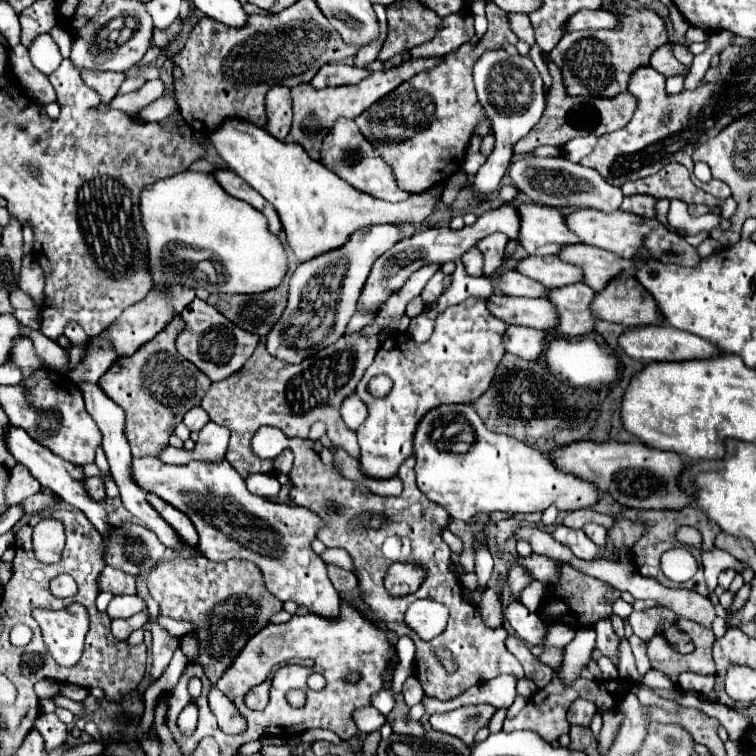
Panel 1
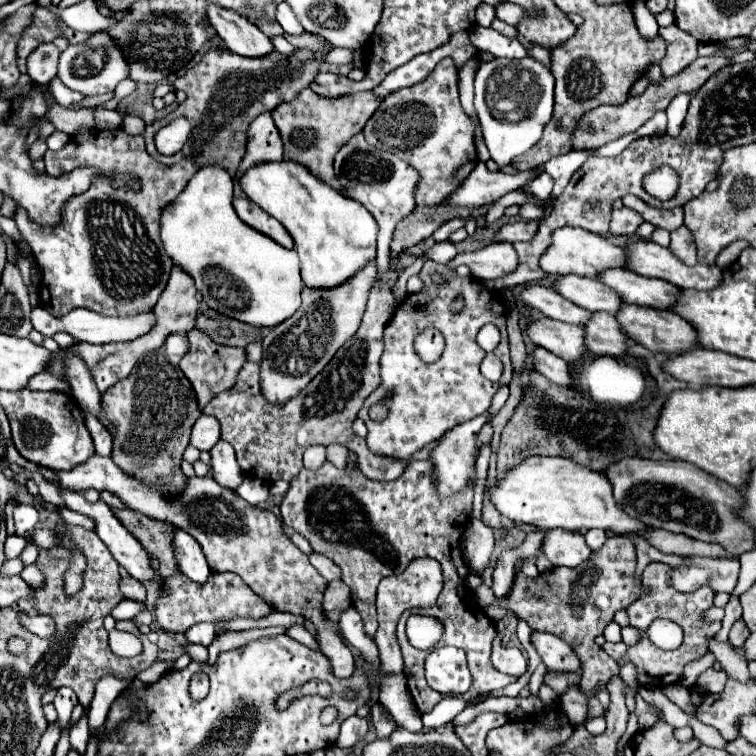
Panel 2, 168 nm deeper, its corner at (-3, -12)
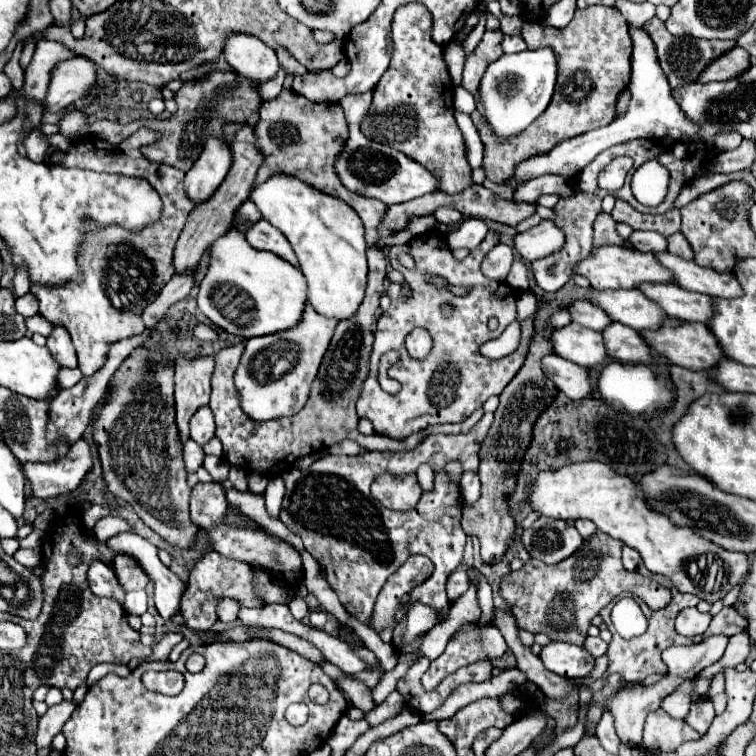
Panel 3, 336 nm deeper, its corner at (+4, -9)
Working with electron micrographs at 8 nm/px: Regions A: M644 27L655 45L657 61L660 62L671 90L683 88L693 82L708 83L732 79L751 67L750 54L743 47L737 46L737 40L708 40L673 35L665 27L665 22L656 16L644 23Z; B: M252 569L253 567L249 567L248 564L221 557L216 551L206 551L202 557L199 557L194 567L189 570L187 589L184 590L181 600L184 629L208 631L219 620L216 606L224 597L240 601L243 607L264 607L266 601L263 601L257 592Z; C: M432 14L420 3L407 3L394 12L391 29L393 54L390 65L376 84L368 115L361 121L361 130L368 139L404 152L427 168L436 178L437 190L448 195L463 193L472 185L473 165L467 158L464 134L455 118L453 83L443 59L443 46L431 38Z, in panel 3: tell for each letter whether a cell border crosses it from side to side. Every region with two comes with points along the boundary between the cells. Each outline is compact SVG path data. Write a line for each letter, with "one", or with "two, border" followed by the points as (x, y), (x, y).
A: two, border (736, 46), (734, 45), (713, 59), (695, 78), (695, 82)
B: one
C: one

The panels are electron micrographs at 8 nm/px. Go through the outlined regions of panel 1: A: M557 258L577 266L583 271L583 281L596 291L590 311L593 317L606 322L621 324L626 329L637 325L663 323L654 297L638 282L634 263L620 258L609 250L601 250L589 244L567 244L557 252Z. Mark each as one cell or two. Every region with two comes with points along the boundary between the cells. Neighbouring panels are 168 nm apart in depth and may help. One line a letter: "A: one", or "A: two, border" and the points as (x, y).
A: two, border (635, 277), (626, 272), (621, 272), (613, 276), (596, 292)

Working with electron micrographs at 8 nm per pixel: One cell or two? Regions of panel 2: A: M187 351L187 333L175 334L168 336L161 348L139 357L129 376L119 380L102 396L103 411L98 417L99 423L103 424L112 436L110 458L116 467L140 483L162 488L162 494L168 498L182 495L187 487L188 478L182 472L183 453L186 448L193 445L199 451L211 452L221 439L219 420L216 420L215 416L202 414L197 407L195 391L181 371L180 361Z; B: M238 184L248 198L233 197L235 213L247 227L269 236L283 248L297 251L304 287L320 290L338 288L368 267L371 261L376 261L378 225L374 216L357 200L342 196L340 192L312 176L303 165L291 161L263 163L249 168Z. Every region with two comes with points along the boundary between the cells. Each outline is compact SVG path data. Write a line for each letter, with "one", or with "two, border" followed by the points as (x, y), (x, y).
A: two, border (201, 412), (190, 430), (190, 444)
B: two, border (247, 199), (256, 203), (281, 224), (293, 240), (294, 248)

